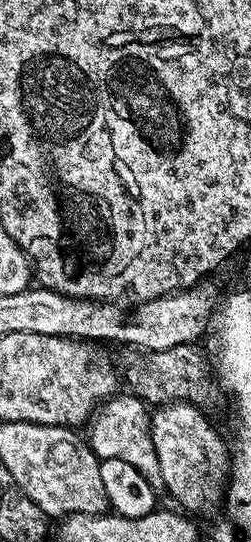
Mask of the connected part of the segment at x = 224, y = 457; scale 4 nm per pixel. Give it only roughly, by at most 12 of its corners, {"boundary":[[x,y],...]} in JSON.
{"boundary":[[194,403],[151,415],[169,491],[187,513],[218,508],[228,444]]}

